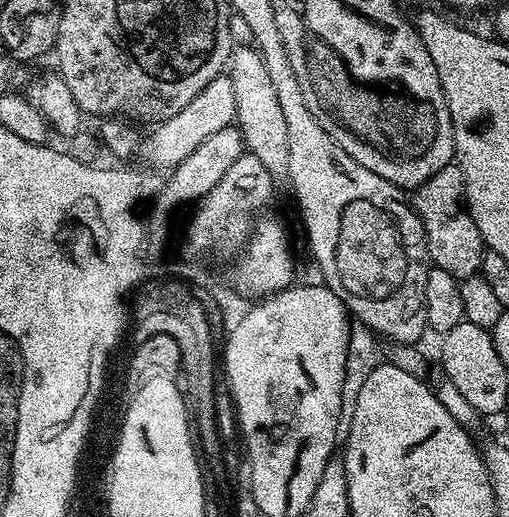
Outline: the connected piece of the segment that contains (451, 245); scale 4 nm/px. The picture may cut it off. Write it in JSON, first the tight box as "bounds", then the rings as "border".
{"bounds":[414,163,486,279],"border":[[[453,163],[442,167],[438,175],[434,175],[415,190],[414,197],[416,214],[424,224],[424,238],[428,240],[431,264],[458,279],[477,276],[486,246],[465,206],[464,176],[459,165]]]}

